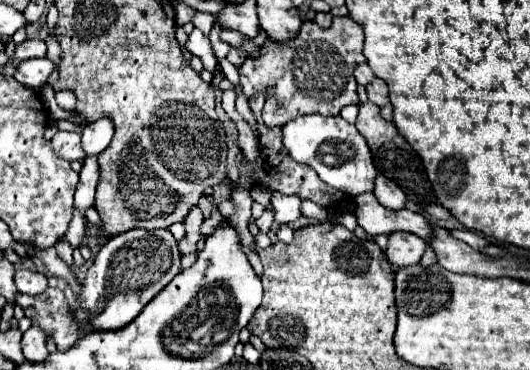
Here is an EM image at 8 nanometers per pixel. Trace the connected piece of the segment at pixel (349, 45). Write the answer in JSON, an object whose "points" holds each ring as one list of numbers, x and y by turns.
{"points":[[335,17,333,25,329,29,321,29,313,21,305,21,299,35,287,43,273,43,271,39,265,41,265,45,259,49,261,55,257,59,247,59,241,69,241,89,247,97,255,95,257,91,267,93,267,101,263,107,263,123,267,127,281,127,287,121,293,121,307,113,319,113,319,115,339,115,341,107,359,103,357,97,357,81,353,77,353,69,359,63,365,63,363,55,363,29,353,23,351,17]]}

